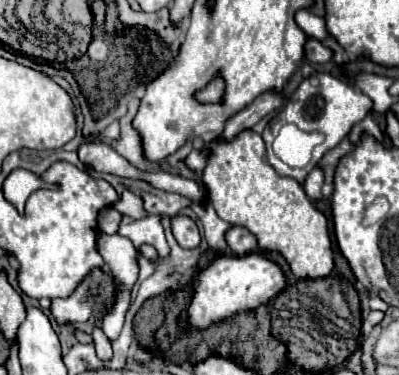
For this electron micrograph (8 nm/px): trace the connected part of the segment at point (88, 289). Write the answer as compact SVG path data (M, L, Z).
M93 268L71 296L51 300L51 314L63 326L69 322L87 322L91 316L103 318L103 312L111 304L115 304L115 280L111 280L107 268Z

